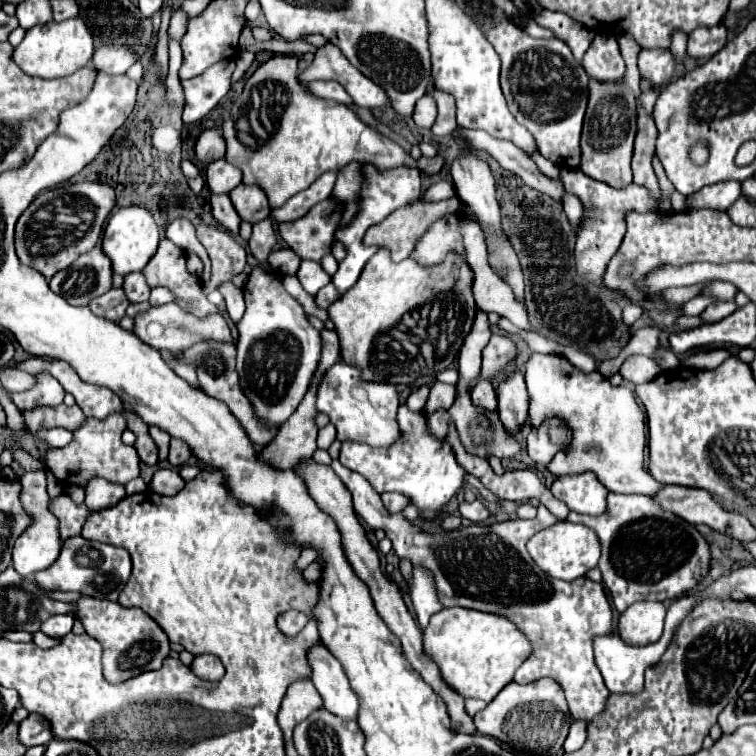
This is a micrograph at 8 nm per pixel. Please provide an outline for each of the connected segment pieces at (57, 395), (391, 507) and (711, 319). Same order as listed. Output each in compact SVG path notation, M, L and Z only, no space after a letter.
M37 373L37 383L33 389L23 393L9 393L9 399L17 405L17 409L35 409L35 407L57 407L63 403L63 387L49 373Z
M383 493L381 499L391 513L399 513L409 505L409 499L405 499L405 495L397 495L397 493Z
M725 301L725 303L713 303L713 305L709 305L699 317L701 317L701 321L703 323L715 323L715 321L721 321L723 317L727 317L727 315L731 315L733 311L737 309L737 305L735 305L735 301Z

